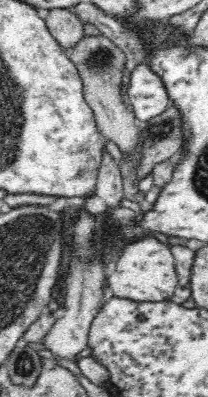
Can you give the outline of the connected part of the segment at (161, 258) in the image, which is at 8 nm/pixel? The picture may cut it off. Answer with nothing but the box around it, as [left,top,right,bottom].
[107,234,178,303]

